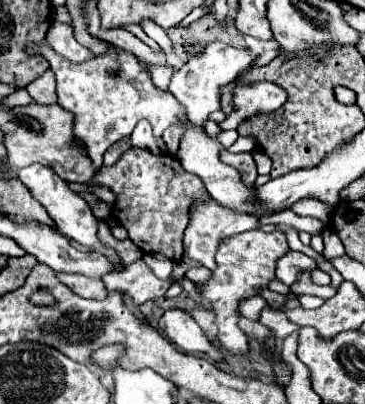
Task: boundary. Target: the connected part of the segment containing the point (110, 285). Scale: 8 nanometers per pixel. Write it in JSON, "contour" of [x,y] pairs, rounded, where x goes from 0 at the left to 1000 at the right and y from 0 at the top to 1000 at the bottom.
{"contour":[[[373,641],[334,676],[296,676],[279,686],[279,696],[301,725],[329,720],[351,730],[367,755],[389,755],[411,740],[449,735],[460,710],[482,700],[482,691],[499,691],[510,671],[515,671],[515,656],[493,646],[493,651],[477,651],[477,671],[466,691],[438,691],[416,676],[416,666],[395,651],[395,641]]]}

